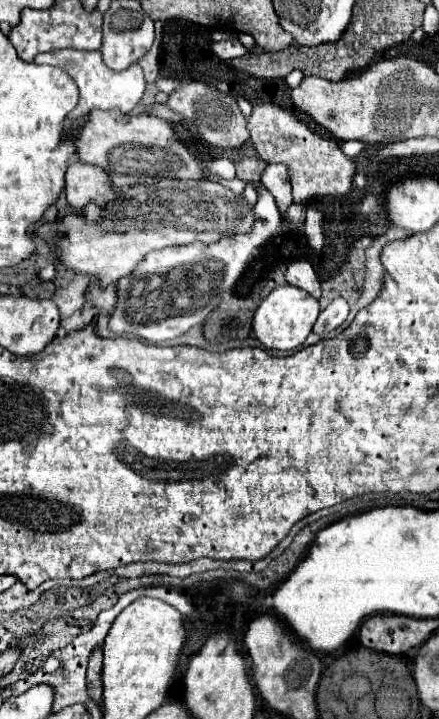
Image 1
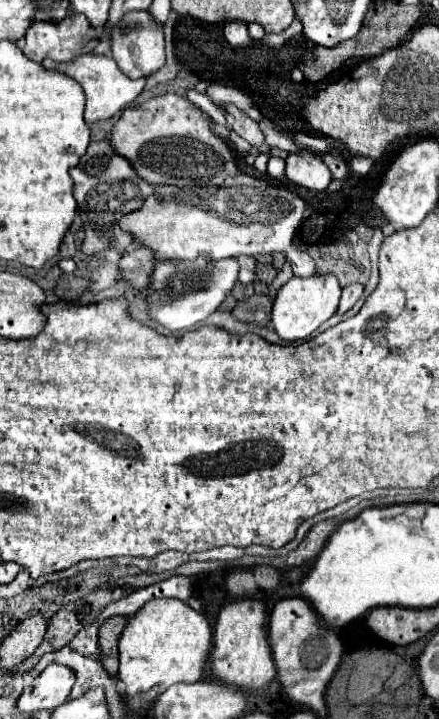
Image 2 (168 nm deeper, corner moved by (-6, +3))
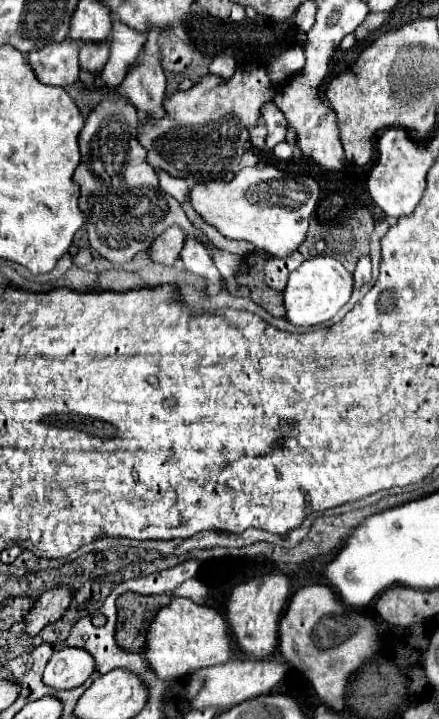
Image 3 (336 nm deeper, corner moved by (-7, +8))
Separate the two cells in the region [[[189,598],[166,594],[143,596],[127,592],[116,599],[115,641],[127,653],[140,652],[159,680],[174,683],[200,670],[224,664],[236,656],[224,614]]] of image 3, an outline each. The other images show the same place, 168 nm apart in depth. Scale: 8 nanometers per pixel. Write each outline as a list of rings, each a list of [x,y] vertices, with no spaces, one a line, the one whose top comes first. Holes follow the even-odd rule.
[[[127,592],[116,599],[117,622],[115,641],[127,653],[140,652],[147,642],[147,629],[156,613],[171,597],[166,594],[143,596]]]
[[[174,596],[150,621],[147,642],[144,642],[140,653],[159,680],[170,683],[184,680],[195,670],[224,664],[236,656],[235,643],[228,631],[224,614],[218,614],[214,608],[208,608],[209,605]]]

